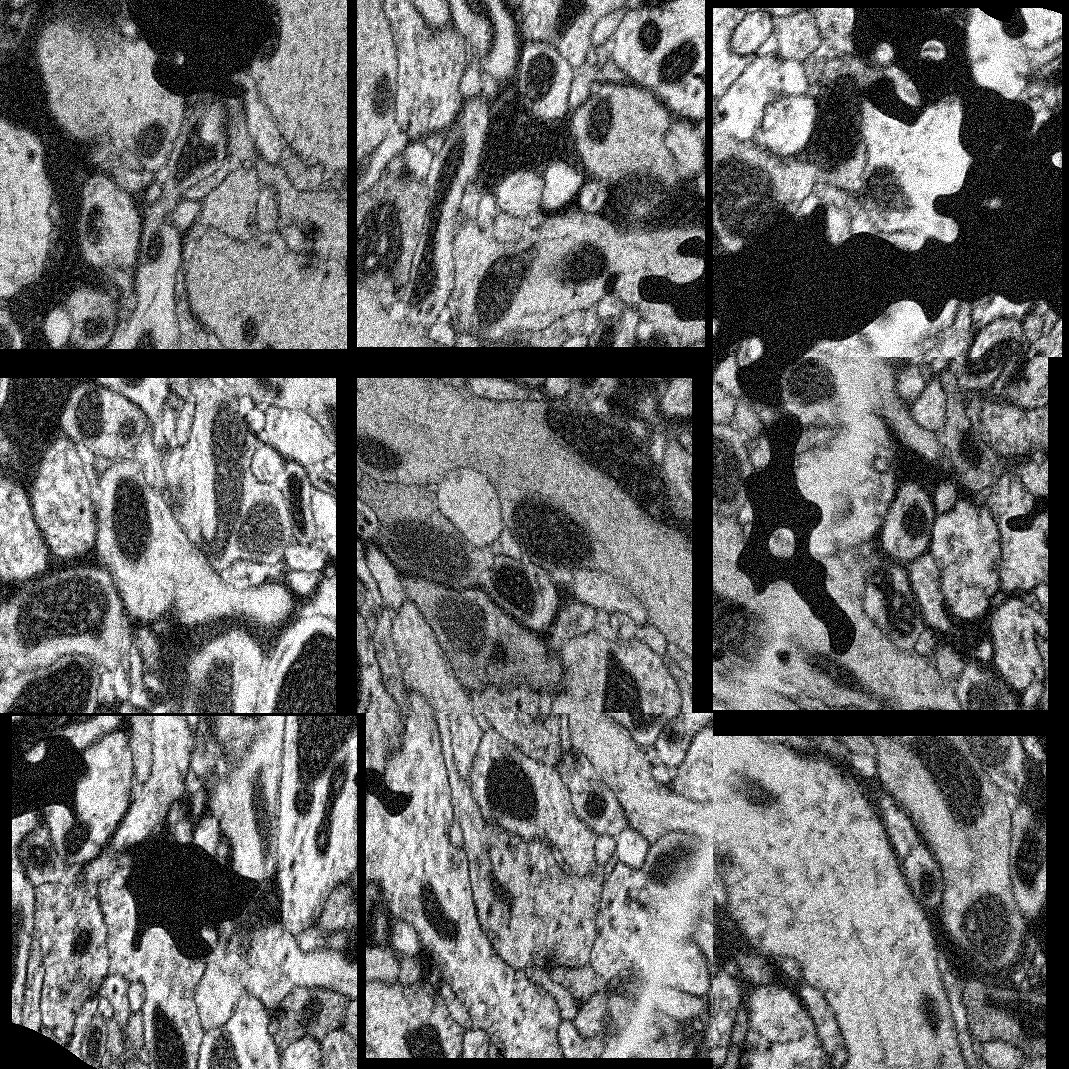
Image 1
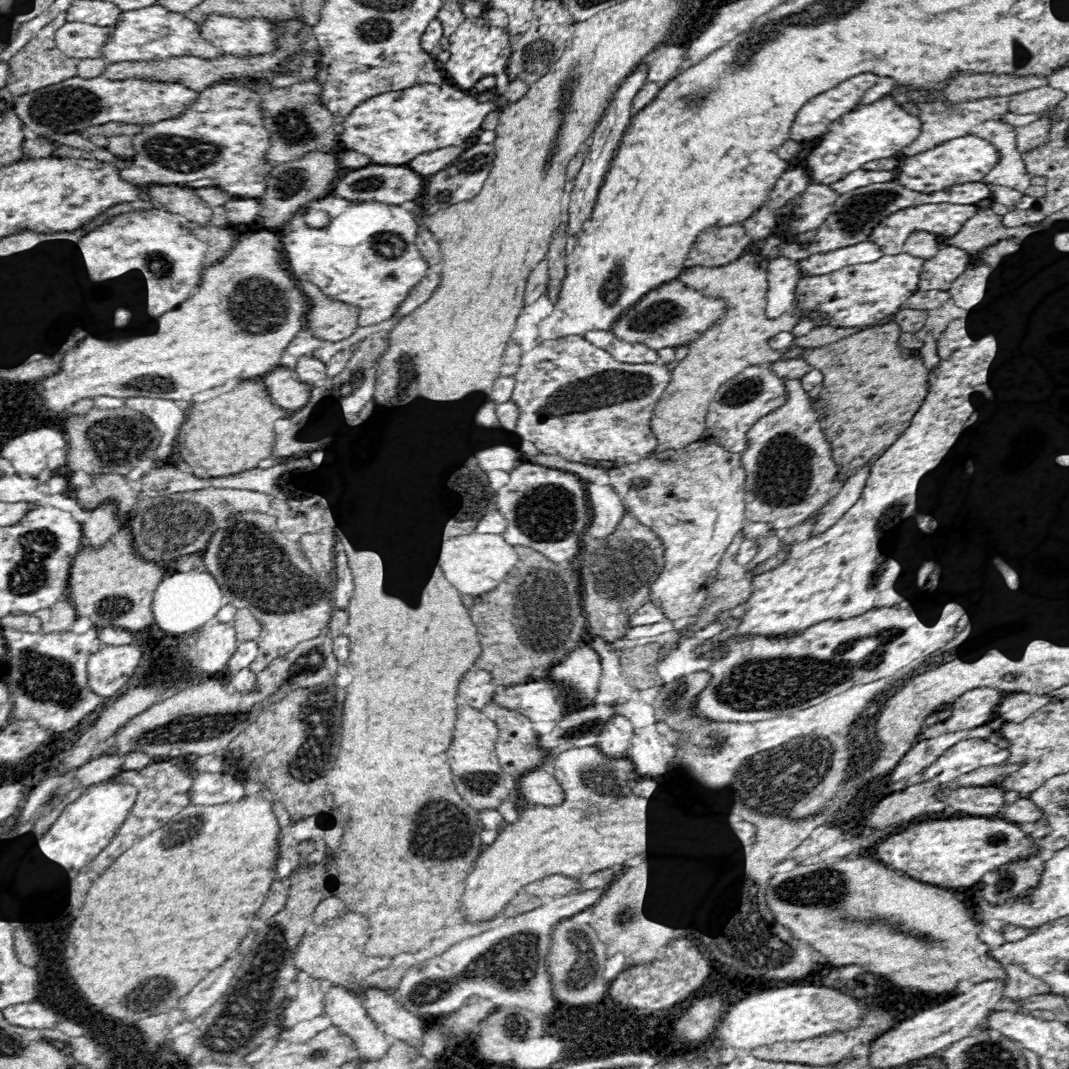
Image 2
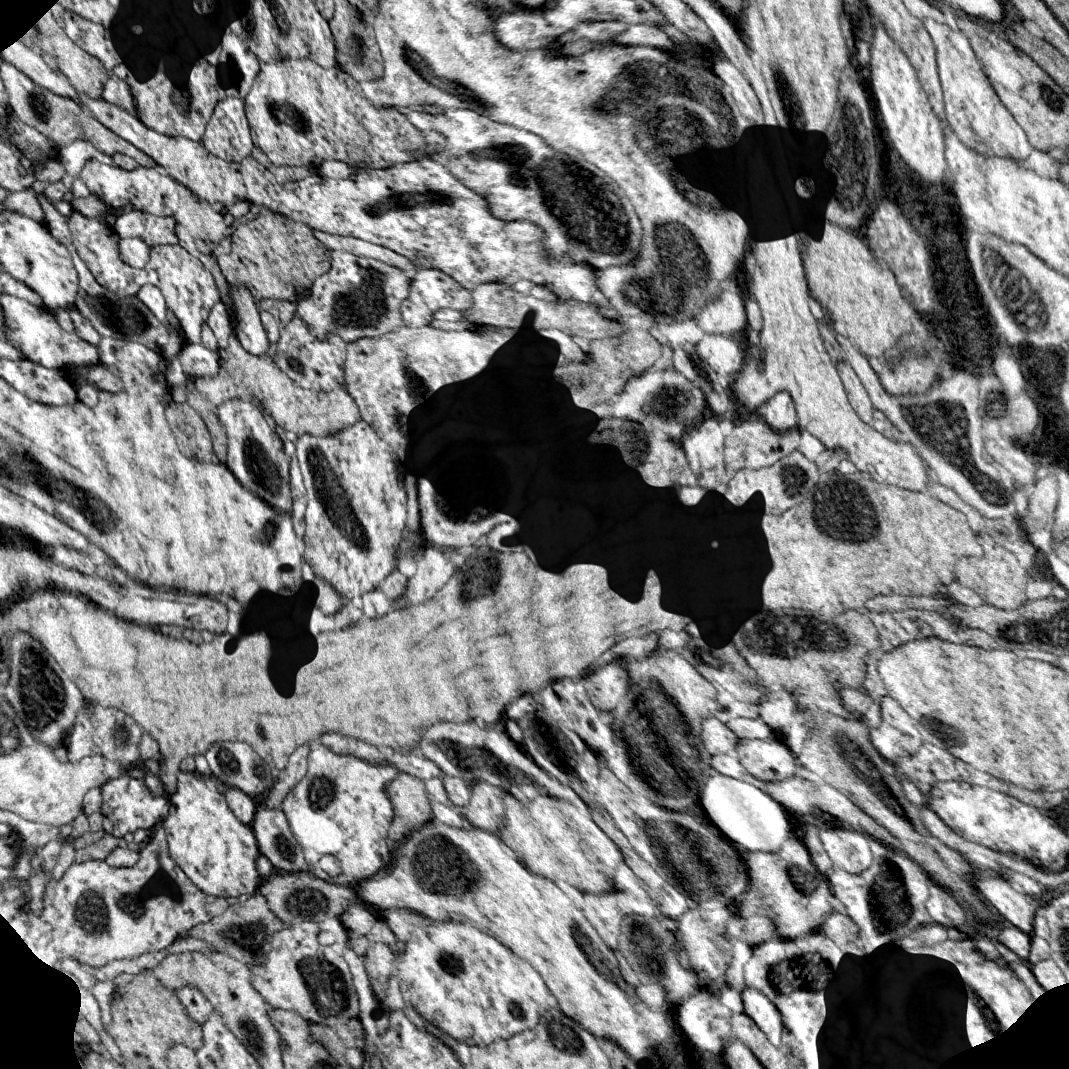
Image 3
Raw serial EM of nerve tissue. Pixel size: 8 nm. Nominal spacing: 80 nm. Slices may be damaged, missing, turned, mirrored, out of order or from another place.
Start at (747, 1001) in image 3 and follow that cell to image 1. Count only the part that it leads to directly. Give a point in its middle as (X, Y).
(748, 36)

